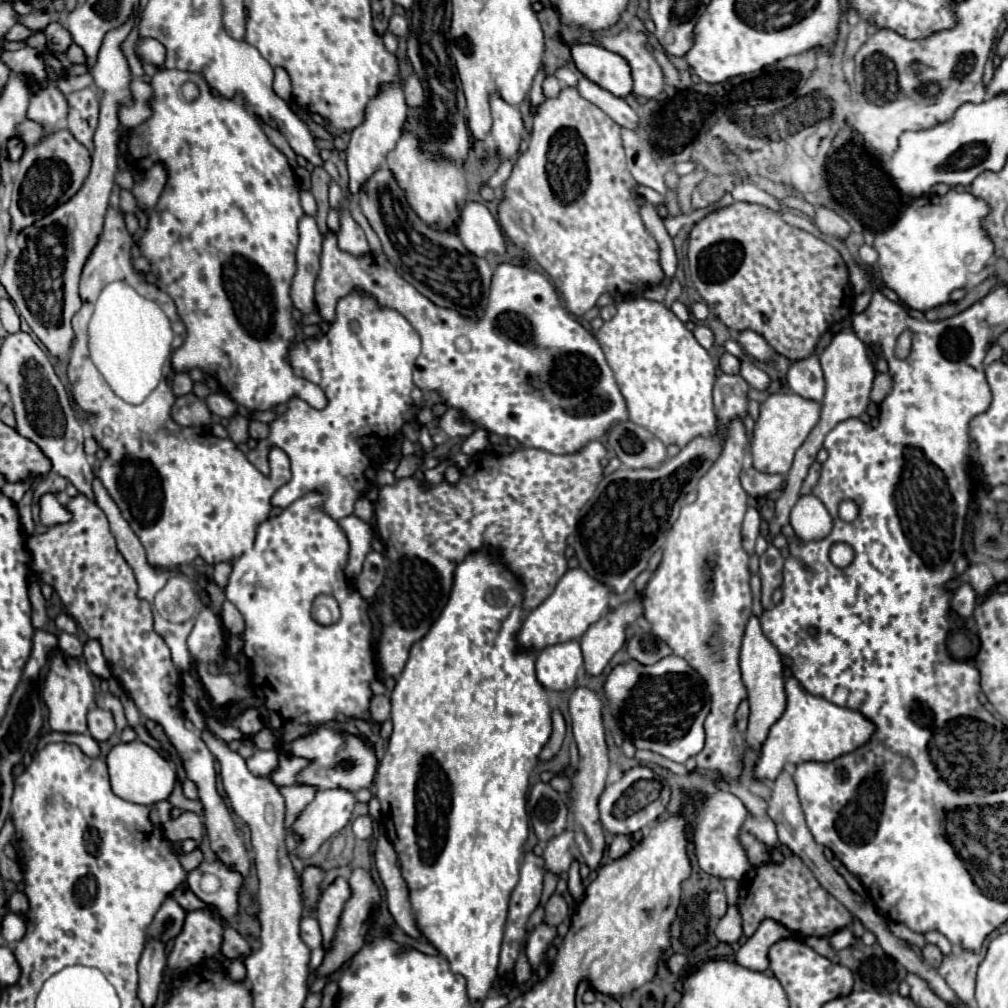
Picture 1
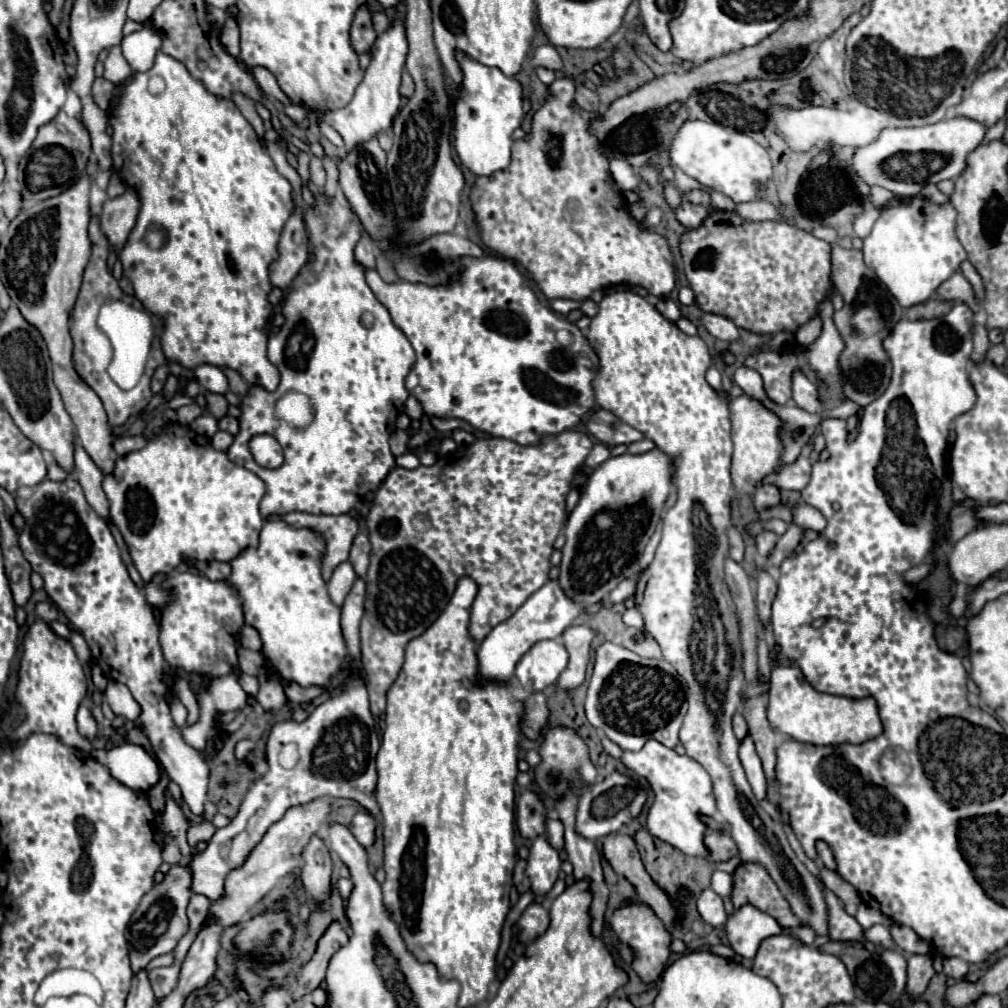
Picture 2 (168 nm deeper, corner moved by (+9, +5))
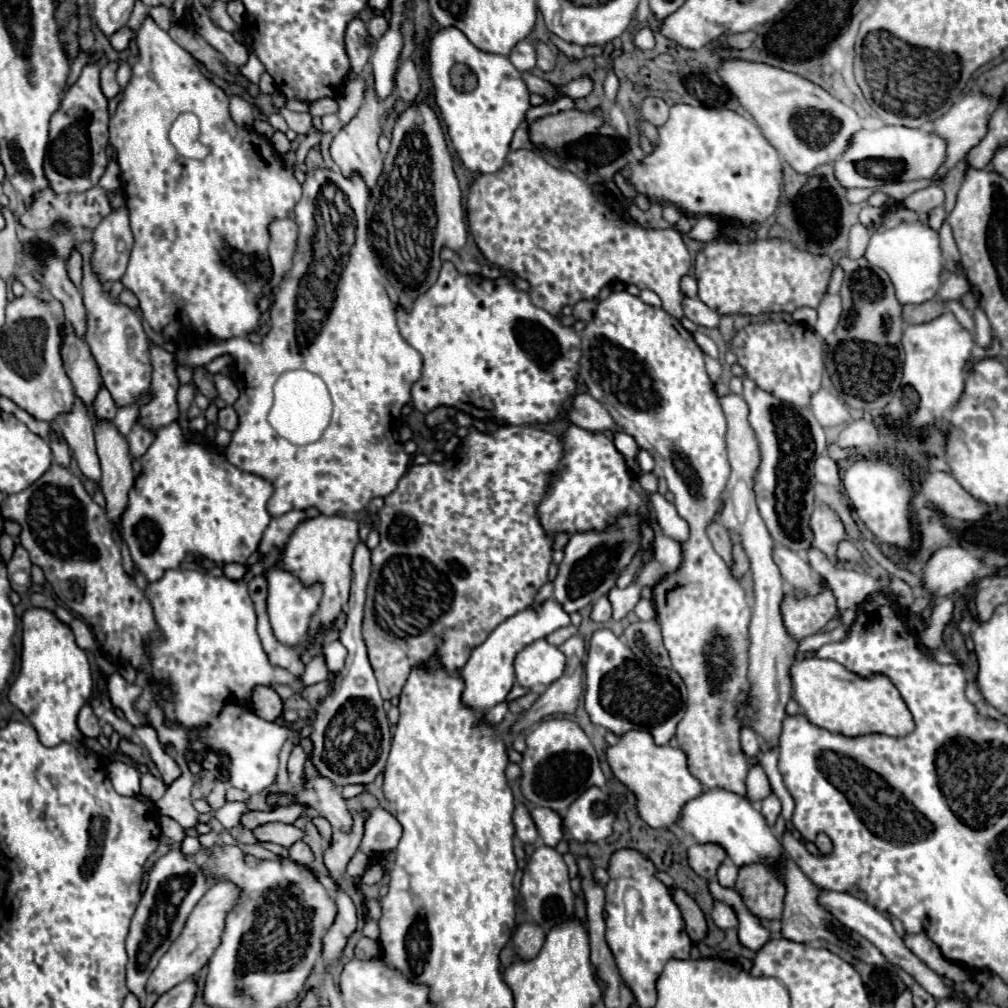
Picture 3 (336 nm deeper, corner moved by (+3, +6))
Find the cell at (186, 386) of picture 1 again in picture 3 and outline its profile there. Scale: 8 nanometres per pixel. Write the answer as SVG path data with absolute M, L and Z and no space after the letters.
M135 422L133 430L131 430L129 436L127 436L131 456L141 458L143 452L145 452L145 450L151 446L151 442L155 440L155 432L157 432L157 430L149 430L149 428L145 428L141 422Z

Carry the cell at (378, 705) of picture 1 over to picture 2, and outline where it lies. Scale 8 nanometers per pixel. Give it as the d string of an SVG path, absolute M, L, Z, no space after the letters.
M288 683L285 686L285 694L289 701L297 704L310 702L316 697L324 693L326 689L322 687L312 686L303 688L297 683Z

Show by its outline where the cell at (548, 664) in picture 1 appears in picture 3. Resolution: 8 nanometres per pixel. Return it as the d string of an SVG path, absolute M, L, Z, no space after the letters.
M535 640L515 658L515 678L525 688L553 684L563 674L563 668L563 652L547 640Z

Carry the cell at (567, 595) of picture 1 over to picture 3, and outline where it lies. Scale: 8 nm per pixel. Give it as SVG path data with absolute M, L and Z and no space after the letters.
M553 598L545 600L539 608L525 608L521 612L517 612L515 616L507 618L503 624L499 624L489 634L489 638L481 646L477 646L473 650L469 662L463 666L463 670L461 670L461 678L465 680L463 702L469 704L469 706L473 706L473 708L479 708L479 710L489 710L495 704L503 702L507 698L509 690L515 684L515 668L513 668L515 656L525 646L529 646L531 642L547 638L551 632L555 632L559 628L565 628L569 624L571 624L569 614Z

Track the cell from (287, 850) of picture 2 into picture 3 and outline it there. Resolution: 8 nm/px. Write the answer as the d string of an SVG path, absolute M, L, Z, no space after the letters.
M229 880L217 882L205 892L205 896L193 908L193 912L191 912L181 936L173 942L173 946L165 952L165 956L159 960L157 968L149 976L147 992L165 994L167 990L177 986L179 982L183 982L183 980L191 978L193 974L197 974L209 962L209 958L213 956L213 952L219 946L219 940L223 936L227 912L231 912L231 908L235 906L237 898L239 898L239 888L235 888L235 884L231 884Z

